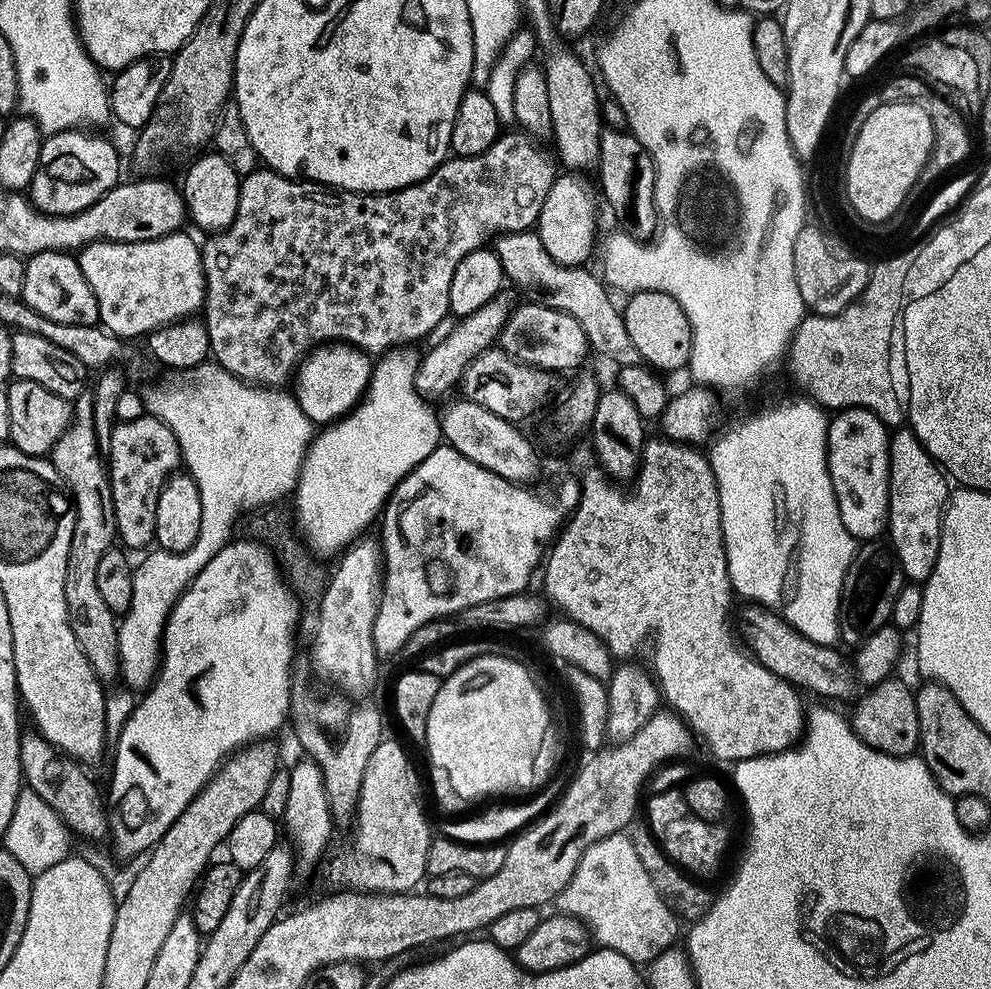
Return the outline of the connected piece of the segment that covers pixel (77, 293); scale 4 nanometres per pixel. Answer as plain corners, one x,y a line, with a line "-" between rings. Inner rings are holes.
36,252
27,257
22,298
35,312
54,322
100,324
94,290
90,290
90,282
86,282
86,274
82,274
79,259
68,252

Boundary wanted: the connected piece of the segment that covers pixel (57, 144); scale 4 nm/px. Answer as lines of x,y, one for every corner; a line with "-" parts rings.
56,130
40,146
40,165
30,185
30,199
47,216
73,216
98,202
107,192
121,183
120,156
104,136
95,136
92,130

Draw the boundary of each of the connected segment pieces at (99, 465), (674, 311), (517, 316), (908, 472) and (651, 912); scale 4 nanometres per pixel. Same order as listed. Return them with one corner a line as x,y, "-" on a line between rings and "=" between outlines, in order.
81,394
76,397
72,423
53,446
50,459
56,467
57,477
70,493
76,513
70,550
66,558
66,614
70,618
70,630
74,630
74,638
78,646
82,646
82,654
86,654
96,677
101,682
112,682
108,680
115,676
117,679
120,672
120,647
116,637
118,620
98,591
98,562
102,554
113,547
117,535
116,523
112,517
108,469
96,437
91,395
=
634,292
627,297
628,305
623,305
626,331
638,349
641,361
657,373
676,372
687,369
692,353
692,331
686,318
686,310
661,292
=
535,302
527,303
522,306
517,305
509,313
498,341
501,351
533,368
551,372
558,372
558,370
574,372
581,369
582,362
590,354
588,339
582,326
579,326
570,315
564,314
557,308
546,307
544,304
=
904,426
899,430
893,431
888,438
888,523
886,525
886,536
889,536
890,547
896,557
900,568
903,570
905,577
912,582
923,582
930,578
930,574
934,570
934,566
938,562
938,550
940,549
940,531
942,530
942,522
944,521
944,509
948,507
950,499
949,481
946,479
945,473
939,464
932,459
932,456
924,447
921,446
919,438
912,433
911,428
=
616,833
601,840
604,848
591,845
584,852
575,868
571,882
564,887
554,901
561,913
580,918
591,927
591,934
599,947
618,952
632,963
642,966
651,963
657,956
675,945
679,919
666,906
653,888
649,874
642,866
637,851
634,850
631,837
627,833

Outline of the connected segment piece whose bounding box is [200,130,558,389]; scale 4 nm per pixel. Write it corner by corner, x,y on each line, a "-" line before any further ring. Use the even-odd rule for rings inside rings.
521,130
505,131
492,144
490,150
478,156
445,159
425,180
419,180
417,184
405,188
397,188
394,192
375,194
329,190
310,180
284,176
281,172
271,170
257,170
243,177
240,181
238,210
234,214
234,222
230,222
230,226
223,232
209,235
208,241
203,241
200,254
200,261
204,267
204,308
206,313
208,312
206,323
212,347
211,359
248,384
279,389
287,380
289,383
293,379
301,360
313,348
322,344
352,344
369,354
383,354
391,352
393,348
415,345
415,340
430,335
447,316
450,316
452,279
467,261
470,253
477,252
479,248
485,247
489,241
505,232
527,232
537,227
543,202
558,175
557,161
551,155
548,157
540,148
543,147

